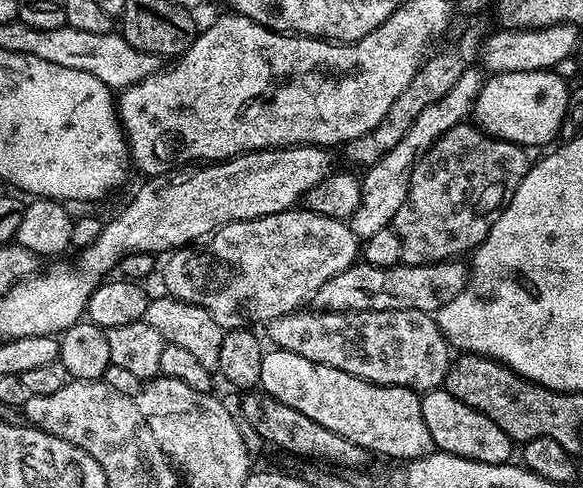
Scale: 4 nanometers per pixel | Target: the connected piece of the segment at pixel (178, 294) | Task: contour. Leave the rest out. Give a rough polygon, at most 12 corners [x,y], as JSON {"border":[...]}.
{"border":[[305,208],[163,259],[226,332],[301,309],[362,250]]}

